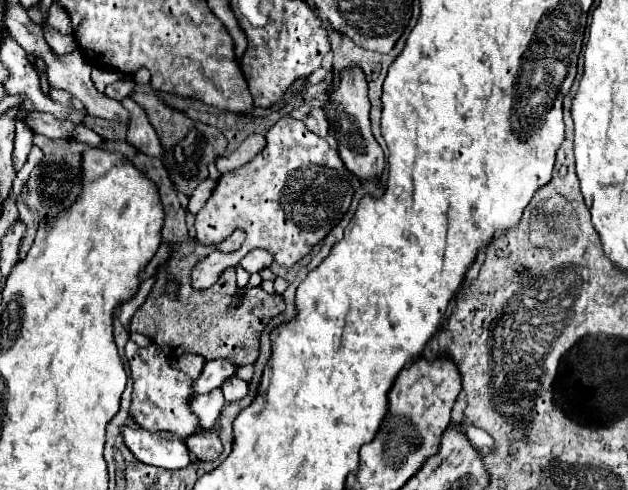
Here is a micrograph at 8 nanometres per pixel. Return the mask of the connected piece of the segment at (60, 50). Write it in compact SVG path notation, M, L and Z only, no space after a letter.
M43 23L43 33L45 33L45 39L49 43L49 47L53 47L57 51L57 55L67 55L71 53L73 49L77 49L77 43L71 35L59 35L59 33L53 33L53 29L49 31L51 27L47 23Z

